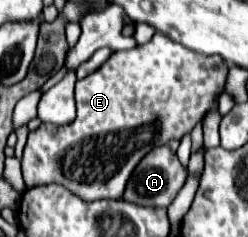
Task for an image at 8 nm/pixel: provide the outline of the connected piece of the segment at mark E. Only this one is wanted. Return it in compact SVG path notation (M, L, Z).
M156 32L144 46L114 52L96 72L76 82L78 116L74 122L66 126L40 124L38 130L28 134L22 158L22 176L26 188L60 184L82 200L122 198L130 174L148 152L168 144L170 140L182 140L192 132L196 122L210 110L216 94L224 90L226 72L228 66L224 66L220 56L198 54L170 40L162 32Z

